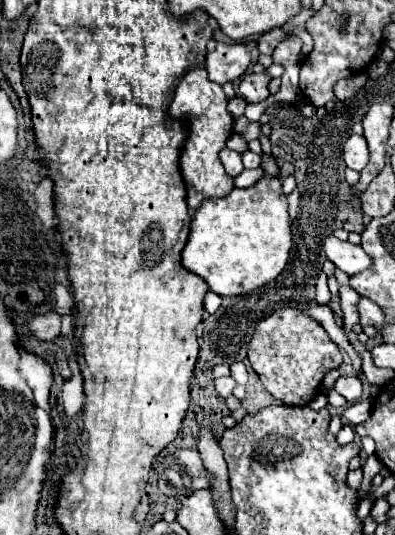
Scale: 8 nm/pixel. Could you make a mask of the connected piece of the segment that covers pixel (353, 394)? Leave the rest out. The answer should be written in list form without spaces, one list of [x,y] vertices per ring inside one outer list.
[[[340,377],[336,381],[336,387],[334,387],[342,397],[346,397],[348,403],[354,403],[360,399],[362,395],[362,383],[358,377]]]

